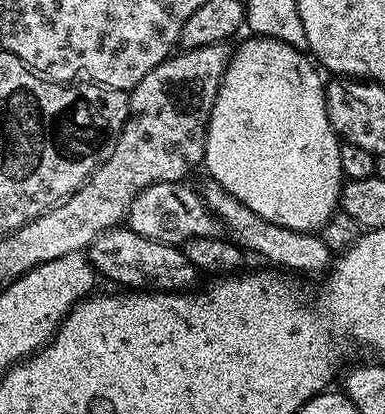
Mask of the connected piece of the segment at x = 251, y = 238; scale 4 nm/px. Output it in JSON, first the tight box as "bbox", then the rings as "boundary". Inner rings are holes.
{"bbox":[199,178,331,275],"boundary":[[[211,178],[204,180],[205,184],[199,187],[201,200],[209,207],[209,212],[217,216],[218,224],[230,231],[232,242],[246,252],[254,251],[257,255],[262,255],[265,259],[270,259],[272,266],[277,269],[289,271],[306,271],[307,274],[313,275],[316,271],[324,272],[331,263],[331,252],[328,245],[322,241],[320,234],[310,233],[308,231],[296,231],[287,229],[281,225],[275,225],[259,213],[247,209],[247,205],[240,203],[235,196],[227,193]],[[281,267],[286,267],[281,268]],[[289,270],[289,271],[288,271]]]}

